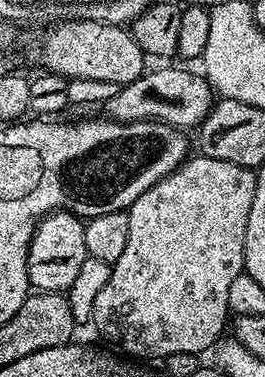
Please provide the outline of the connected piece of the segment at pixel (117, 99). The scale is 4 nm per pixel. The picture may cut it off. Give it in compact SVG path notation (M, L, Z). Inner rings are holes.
M166 64L163 70L147 69L136 80L132 80L127 86L122 86L112 100L104 103L105 117L116 122L167 122L170 126L179 128L197 128L210 114L210 108L216 101L216 95L210 89L210 83L206 81L201 73L193 74L190 70L177 70L176 67Z

